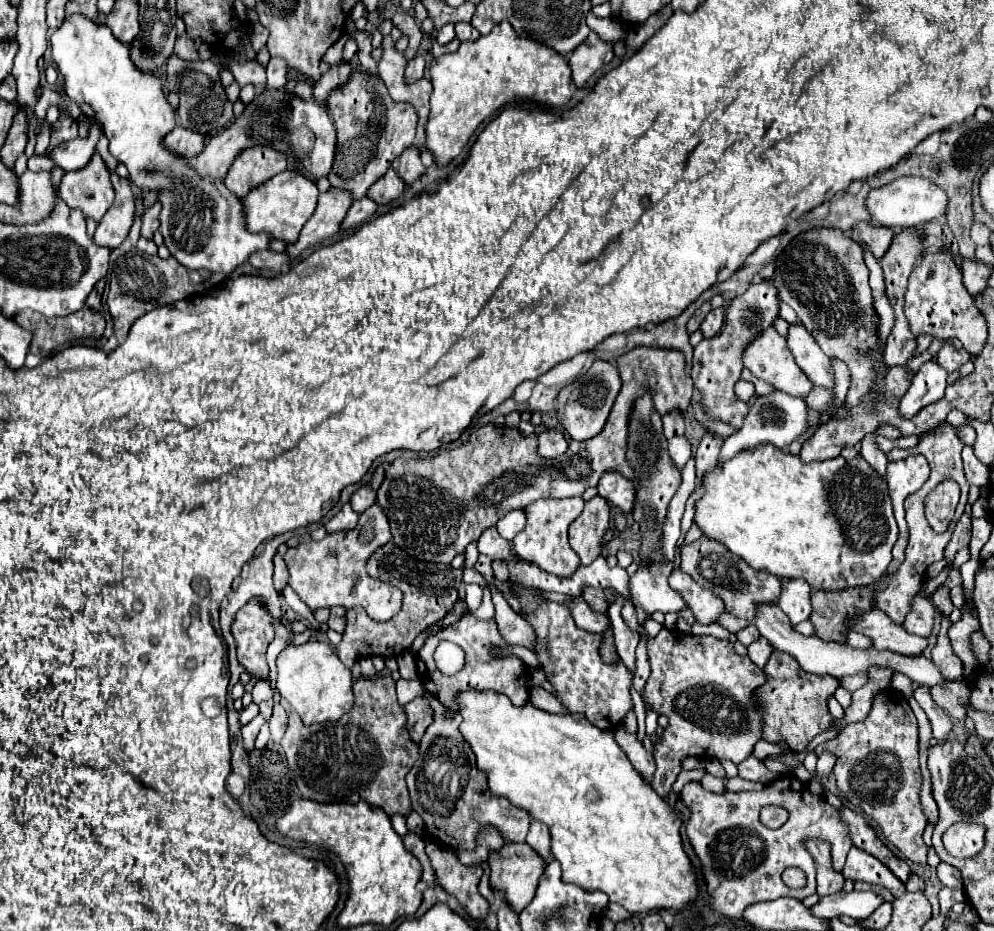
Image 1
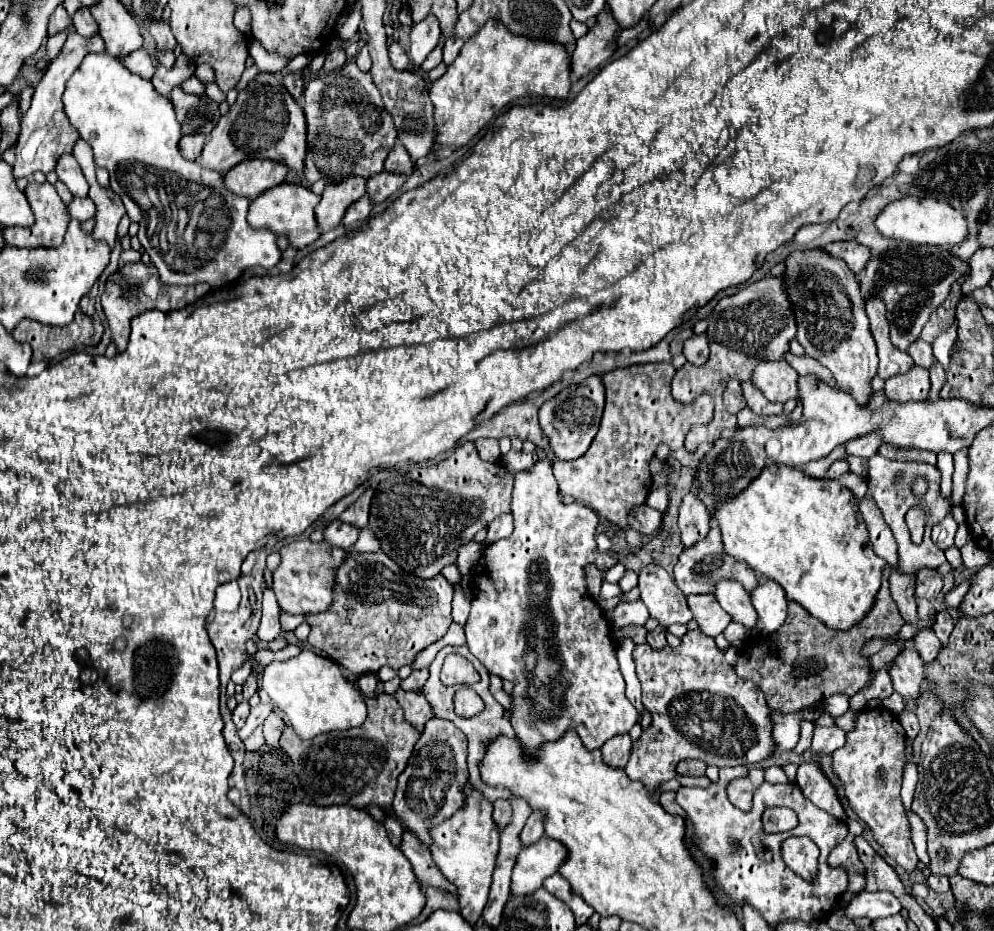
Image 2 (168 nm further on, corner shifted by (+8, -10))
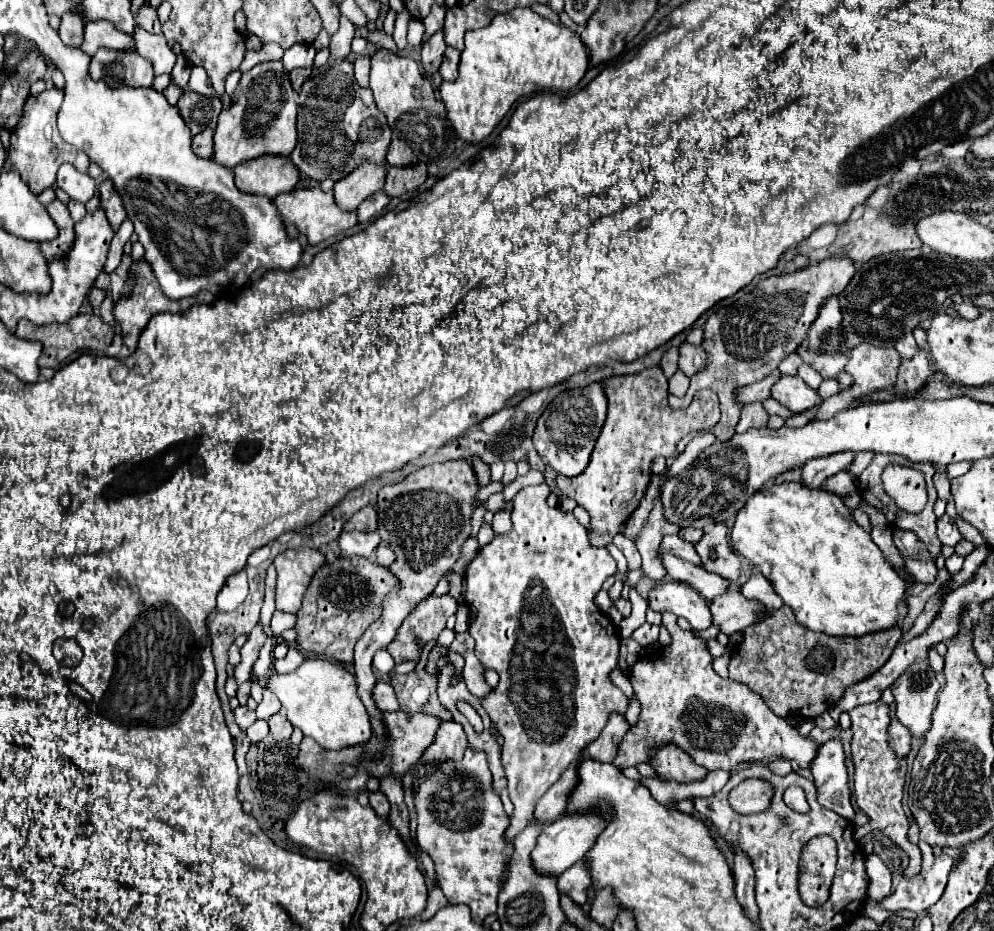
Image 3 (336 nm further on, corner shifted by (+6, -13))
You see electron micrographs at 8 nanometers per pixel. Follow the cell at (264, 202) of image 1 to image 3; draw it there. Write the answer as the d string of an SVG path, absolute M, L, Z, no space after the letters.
M313 186L313 188L297 188L293 192L279 194L277 198L273 198L273 202L277 204L277 210L281 212L283 222L285 224L295 224L299 228L299 232L303 232L309 238L309 244L319 244L321 240L337 236L339 232L349 230L359 222L355 210L353 212L343 212L335 202L333 192L323 192L317 186Z

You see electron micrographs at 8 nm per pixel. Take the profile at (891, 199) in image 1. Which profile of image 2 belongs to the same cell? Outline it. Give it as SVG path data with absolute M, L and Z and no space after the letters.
M903 197L897 201L887 203L881 213L875 219L875 225L883 237L899 239L899 241L909 241L909 243L919 243L919 245L955 245L963 241L967 235L967 223L963 213L953 209L951 205L931 199L931 197Z

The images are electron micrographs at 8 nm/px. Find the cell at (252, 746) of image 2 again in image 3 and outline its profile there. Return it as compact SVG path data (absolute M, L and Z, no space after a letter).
M255 720L255 722L247 728L247 736L251 738L251 742L253 742L253 744L255 744L255 742L259 742L259 740L263 740L263 738L267 736L267 732L269 732L267 720Z

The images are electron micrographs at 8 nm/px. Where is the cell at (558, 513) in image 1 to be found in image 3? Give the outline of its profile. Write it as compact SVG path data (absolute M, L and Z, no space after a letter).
M547 484L523 488L513 498L511 532L495 534L489 544L481 546L465 572L465 602L471 612L469 632L475 638L475 656L485 668L493 668L499 674L499 686L481 698L481 706L503 736L501 764L509 780L509 798L515 806L505 834L507 840L513 840L525 828L545 790L599 736L609 712L623 714L627 710L625 694L607 678L617 668L619 636L609 616L593 602L601 584L617 572L617 562L605 548L589 546L587 528L575 520L572 511L547 506L549 492Z

